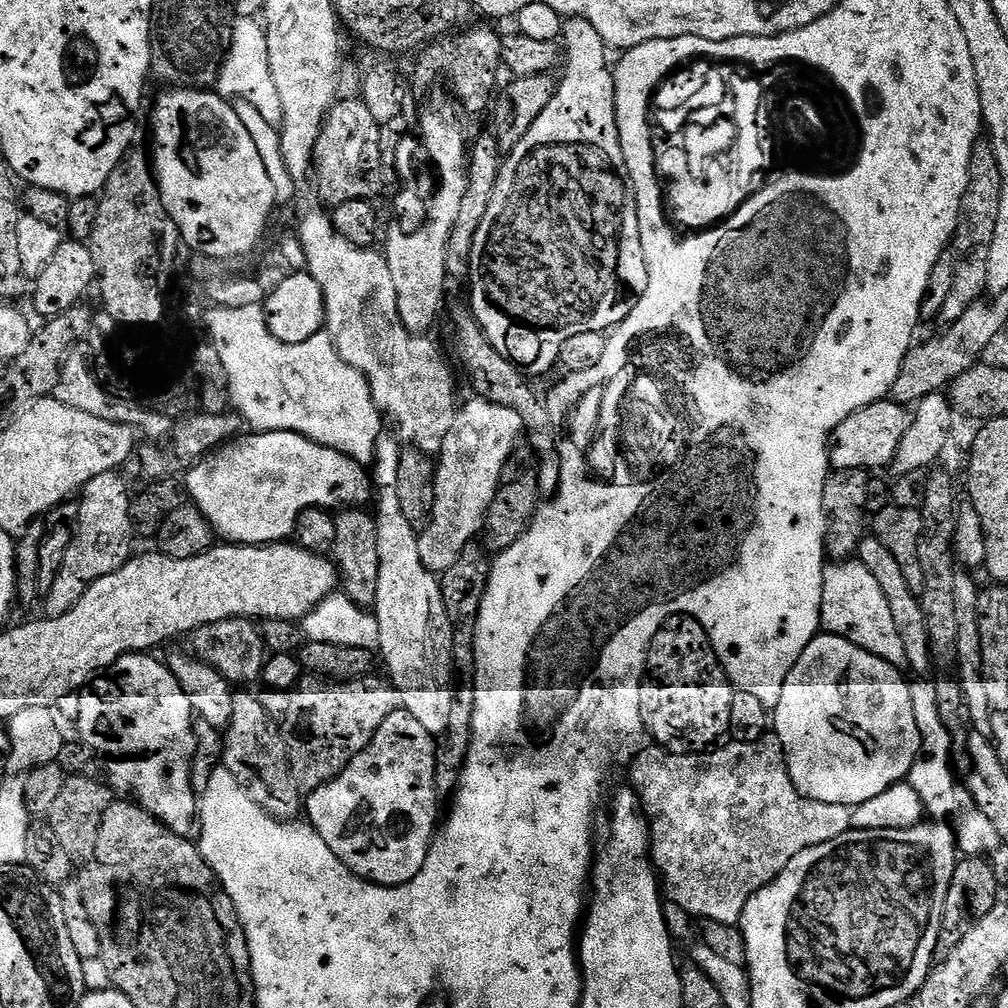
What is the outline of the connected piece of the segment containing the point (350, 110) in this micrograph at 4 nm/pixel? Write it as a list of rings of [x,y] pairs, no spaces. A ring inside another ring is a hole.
[[[337,99],[324,118],[324,129],[312,152],[315,175],[320,175],[320,192],[328,206],[355,200],[375,201],[384,188],[384,148],[380,145],[381,121],[363,100]]]

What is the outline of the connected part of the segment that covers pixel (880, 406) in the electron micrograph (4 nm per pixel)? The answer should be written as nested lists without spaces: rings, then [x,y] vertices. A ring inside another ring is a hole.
[[[885,398],[858,410],[836,427],[830,441],[830,464],[835,471],[873,470],[891,465],[898,454],[898,446],[902,446],[902,438],[906,438],[906,430],[912,424],[909,409],[897,404],[891,398]]]

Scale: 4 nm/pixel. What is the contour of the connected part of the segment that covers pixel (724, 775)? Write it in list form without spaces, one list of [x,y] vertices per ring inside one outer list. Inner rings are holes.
[[[765,734],[758,741],[746,742],[745,744],[728,742],[707,752],[695,752],[689,756],[679,756],[673,752],[665,752],[659,746],[651,747],[646,749],[645,752],[637,754],[636,761],[632,764],[632,781],[630,781],[630,784],[640,797],[640,806],[645,820],[648,821],[650,859],[653,868],[658,873],[663,895],[669,900],[678,902],[678,906],[682,906],[682,910],[686,910],[689,917],[700,916],[701,921],[713,920],[723,924],[739,925],[746,902],[750,902],[752,895],[765,888],[771,880],[776,880],[778,874],[782,874],[782,870],[786,870],[789,862],[798,854],[802,854],[802,850],[822,846],[822,842],[830,842],[842,834],[853,831],[852,809],[841,804],[814,802],[803,796],[794,786],[794,782],[788,773],[788,762],[784,759],[784,748],[780,744],[780,739],[774,734]]]

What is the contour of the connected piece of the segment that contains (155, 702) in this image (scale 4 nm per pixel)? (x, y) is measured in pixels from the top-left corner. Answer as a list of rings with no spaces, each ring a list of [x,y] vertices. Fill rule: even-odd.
[[[152,654],[124,656],[80,692],[82,744],[85,749],[93,748],[98,755],[104,756],[107,779],[117,789],[129,788],[131,799],[154,819],[161,820],[176,836],[192,840],[198,832],[198,792],[192,786],[192,752],[196,749],[194,713],[190,698],[168,669],[167,663],[160,661],[159,664],[154,657]]]

